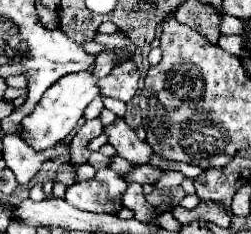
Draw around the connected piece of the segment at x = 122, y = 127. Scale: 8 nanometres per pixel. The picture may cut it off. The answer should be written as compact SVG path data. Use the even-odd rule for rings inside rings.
M116 117L114 123L104 127L104 133L108 135L108 143L114 145L118 155L122 155L132 165L148 163L150 159L150 145L146 141L140 141L134 133L134 129L124 121L124 117Z

